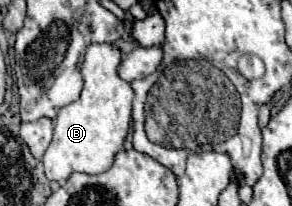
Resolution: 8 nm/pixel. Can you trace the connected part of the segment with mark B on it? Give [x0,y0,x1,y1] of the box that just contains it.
[43,44,133,180]

